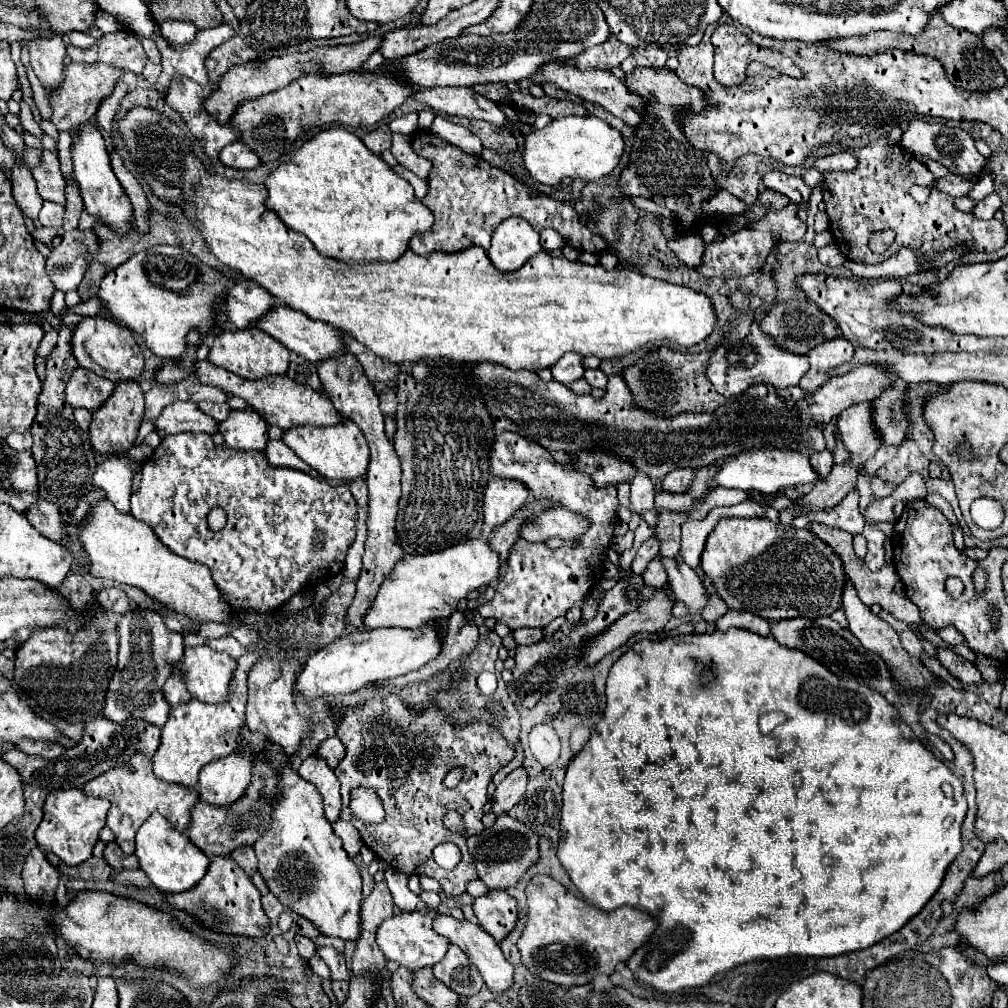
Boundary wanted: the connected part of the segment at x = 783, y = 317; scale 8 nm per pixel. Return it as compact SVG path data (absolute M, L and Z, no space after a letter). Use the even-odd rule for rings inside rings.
M787 300L787 302L775 304L769 310L769 314L763 318L761 328L763 332L771 332L771 336L775 336L779 344L783 344L783 348L795 354L807 354L815 344L839 336L839 328L831 320L831 316L827 316L819 306L811 302L801 302L801 300Z

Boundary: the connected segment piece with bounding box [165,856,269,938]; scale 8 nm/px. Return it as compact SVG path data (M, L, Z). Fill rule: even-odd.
M229 856L215 858L207 874L197 886L179 894L165 894L165 902L173 908L179 908L191 914L203 928L213 932L237 934L237 936L249 936L249 938L259 938L269 934L269 918L261 908L259 890L253 886L251 878Z

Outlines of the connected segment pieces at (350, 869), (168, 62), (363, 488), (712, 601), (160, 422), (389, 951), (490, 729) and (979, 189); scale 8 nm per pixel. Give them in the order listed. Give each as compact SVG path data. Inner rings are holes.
M243 728L241 744L251 746L255 758L265 750L267 758L281 770L283 798L275 804L269 832L253 844L265 884L287 910L313 922L319 934L357 940L361 934L361 874L325 818L321 796L315 792L313 784L307 784L295 770L291 770L283 750L267 742L259 732Z
M221 24L211 30L199 30L197 38L189 44L177 45L163 38L159 25L155 27L155 43L161 52L162 72L155 84L155 88L165 94L169 82L175 74L191 78L199 84L209 84L205 58L209 56L211 48L217 48L225 40L233 36L231 26Z
M355 480L355 482L349 482L349 490L353 494L353 498L357 500L357 504L361 508L367 506L367 484L365 480Z
M711 594L707 608L701 610L701 618L709 624L713 624L713 620L717 620L719 616L723 616L723 612L727 612L727 604L723 604L723 600L717 594Z
M173 402L165 406L161 416L155 420L155 426L159 436L169 436L179 432L215 434L219 422L201 412L195 402Z
M422 890L420 897L428 905L429 912L417 912L415 910L415 912L405 912L401 916L393 916L393 918L385 920L379 926L379 932L377 932L377 944L381 946L385 958L399 962L399 966L405 966L409 970L419 970L419 968L425 968L425 966L431 968L435 962L443 960L443 956L445 956L445 952L451 944L447 938L439 936L433 930L433 920L437 916L436 909L441 903L438 893ZM434 896L435 900L432 899Z
M395 694L387 698L371 698L357 708L343 708L337 722L337 736L347 754L335 768L341 782L343 812L341 820L353 823L365 846L369 846L383 862L405 874L423 874L435 878L447 896L463 894L467 882L477 880L477 870L465 846L465 836L443 826L447 810L463 814L467 836L483 832L483 806L487 804L487 786L495 772L515 758L515 748L503 738L497 726L473 720L465 726L449 722L449 716L427 704L423 714L411 714L407 702ZM463 768L459 786L447 788L443 778L449 770ZM365 786L373 788L383 800L385 820L377 826L366 826L352 817L349 802L351 790ZM439 842L455 842L461 848L463 860L453 870L443 870L435 864L431 848Z
M985 174L982 179L968 193L968 197L975 201L982 200L987 194L993 193L995 190L993 177L990 174Z

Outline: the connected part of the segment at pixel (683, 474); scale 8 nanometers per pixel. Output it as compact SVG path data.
M677 468L675 472L669 472L669 474L663 478L661 486L663 486L663 490L667 490L667 492L685 492L687 486L691 484L693 476L695 476L693 470L689 470L689 468Z

